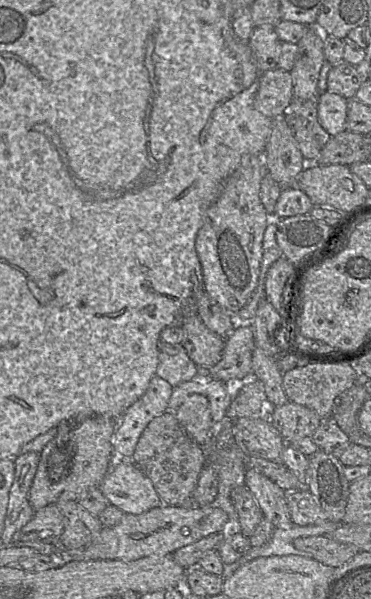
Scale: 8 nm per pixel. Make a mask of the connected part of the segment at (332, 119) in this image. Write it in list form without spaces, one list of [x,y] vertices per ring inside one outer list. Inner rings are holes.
[[[323,91],[318,95],[318,120],[323,129],[334,136],[346,130],[348,99],[330,92]]]

